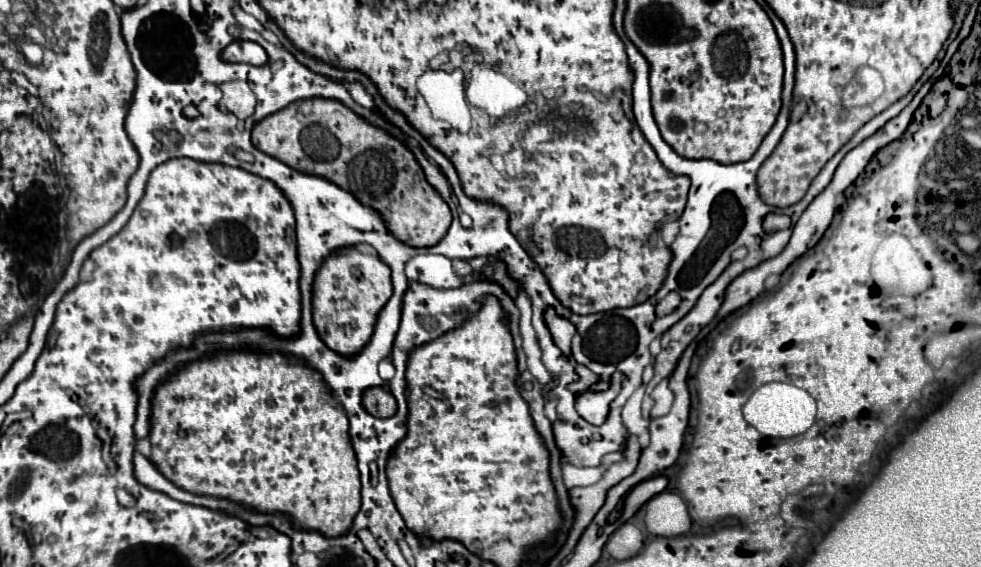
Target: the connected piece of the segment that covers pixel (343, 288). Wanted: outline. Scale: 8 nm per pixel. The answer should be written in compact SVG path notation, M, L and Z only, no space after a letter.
M349 247L327 257L313 285L313 321L321 339L341 355L361 351L373 333L377 313L389 301L391 293L391 271L377 255L367 255Z

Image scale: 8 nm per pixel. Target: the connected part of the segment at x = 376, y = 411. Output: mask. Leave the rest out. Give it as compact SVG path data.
M373 387L365 393L365 409L375 417L391 417L397 411L397 403L385 387Z

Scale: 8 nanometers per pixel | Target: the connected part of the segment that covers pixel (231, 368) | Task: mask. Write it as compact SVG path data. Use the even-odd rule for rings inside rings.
M219 353L211 359L201 359L185 365L181 371L173 373L173 377L159 385L153 397L153 417L151 417L151 461L157 465L157 469L175 485L197 493L197 495L215 495L225 497L231 501L239 501L245 507L253 507L263 513L283 511L289 517L293 517L295 527L299 529L315 529L329 537L337 537L349 531L355 513L361 505L361 481L357 471L355 453L351 449L351 441L347 437L349 421L341 405L331 397L331 391L323 385L323 379L319 373L303 365L299 359L291 359L285 355L255 355L255 353Z

